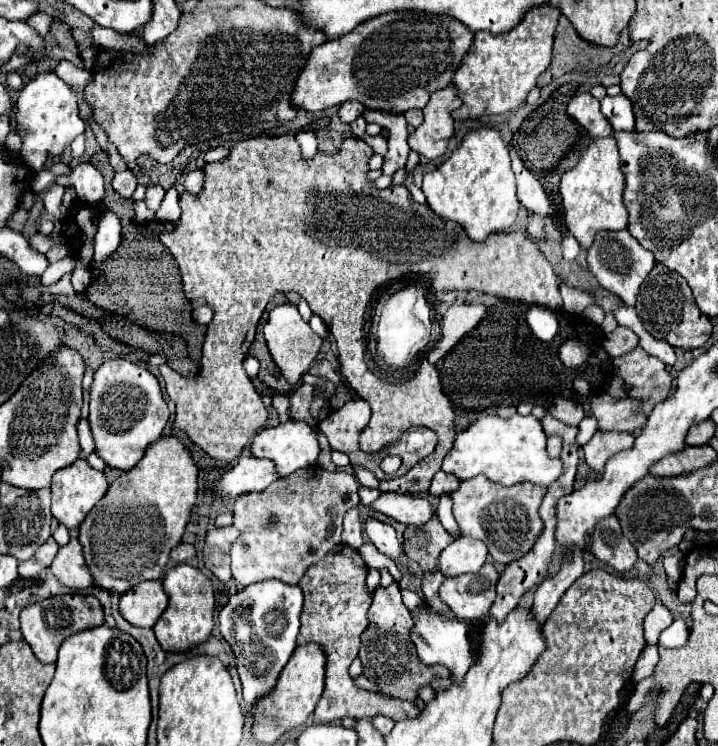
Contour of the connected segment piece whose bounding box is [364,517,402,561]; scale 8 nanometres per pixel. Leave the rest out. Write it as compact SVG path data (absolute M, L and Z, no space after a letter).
M372 517L364 519L364 525L366 525L366 533L368 533L370 541L378 547L378 551L382 551L382 553L386 553L386 555L390 555L392 559L398 561L402 547L396 539L396 531L390 525L380 523L378 519L372 519Z

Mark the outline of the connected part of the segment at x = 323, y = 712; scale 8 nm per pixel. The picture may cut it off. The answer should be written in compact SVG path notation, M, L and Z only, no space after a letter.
M336 545L336 549L332 549L322 561L312 565L298 583L304 591L304 609L300 617L302 627L298 633L298 645L312 643L312 641L320 643L328 659L326 687L314 711L316 723L330 723L330 721L340 721L346 717L372 719L376 715L402 721L402 719L420 715L420 709L414 703L364 691L356 687L352 677L348 675L348 665L358 655L360 633L368 625L366 613L372 603L372 595L368 593L364 585L366 573L368 573L368 567L356 549L352 549L350 545Z

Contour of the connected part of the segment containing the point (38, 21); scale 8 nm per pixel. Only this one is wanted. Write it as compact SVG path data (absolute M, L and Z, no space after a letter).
M36 13L36 15L32 15L32 17L28 19L28 25L30 25L30 27L34 27L40 35L48 35L48 33L52 31L54 21L56 21L56 17L52 17L52 15Z

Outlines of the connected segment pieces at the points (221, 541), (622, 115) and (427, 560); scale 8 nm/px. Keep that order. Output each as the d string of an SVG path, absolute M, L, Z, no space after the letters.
M210 525L208 535L206 535L206 545L204 545L204 565L222 581L228 583L232 581L232 569L230 569L230 547L238 539L238 529L236 527L224 527L224 529L214 529Z
M606 95L600 103L602 103L602 113L610 121L614 131L634 131L632 103L628 101L626 95L616 95L616 97Z
M432 517L426 525L408 525L404 531L404 551L420 565L422 571L432 571L438 565L440 553L454 541L454 537L442 527L438 517Z

